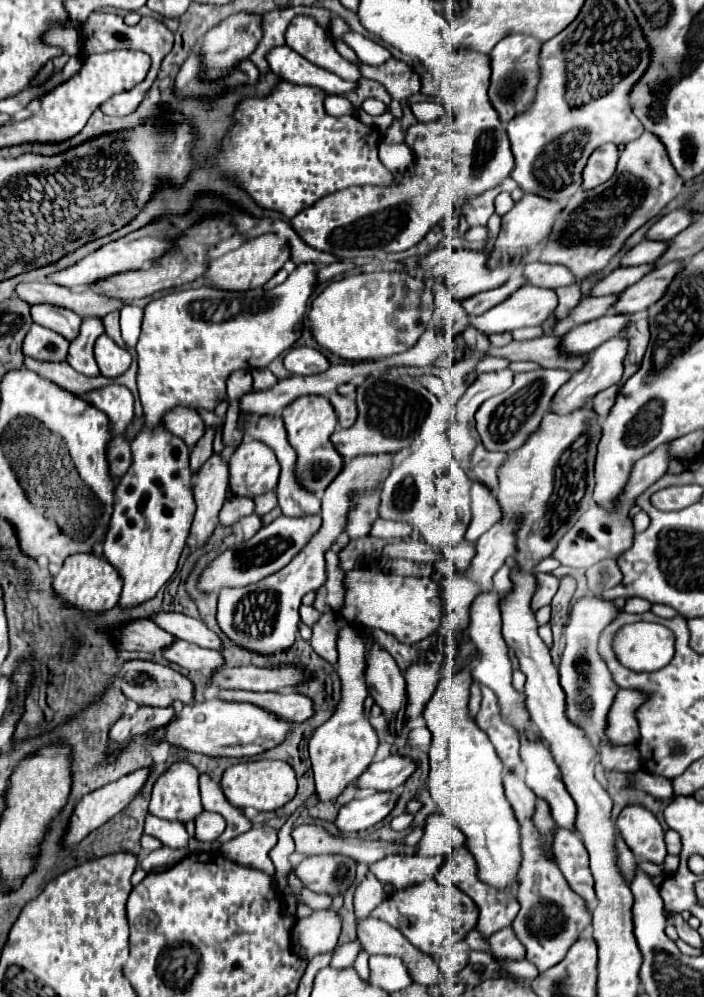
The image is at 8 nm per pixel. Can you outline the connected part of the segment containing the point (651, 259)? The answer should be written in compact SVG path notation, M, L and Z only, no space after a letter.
M641 241L621 259L621 265L631 267L641 263L655 263L657 259L661 259L661 255L665 255L667 247L669 247L669 241Z

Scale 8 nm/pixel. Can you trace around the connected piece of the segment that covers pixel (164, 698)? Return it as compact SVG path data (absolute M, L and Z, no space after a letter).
M127 661L123 669L119 671L117 683L129 699L137 701L139 705L149 705L149 707L171 707L175 703L189 705L193 703L193 697L195 697L195 687L185 675L173 671L171 667L157 665L153 661Z

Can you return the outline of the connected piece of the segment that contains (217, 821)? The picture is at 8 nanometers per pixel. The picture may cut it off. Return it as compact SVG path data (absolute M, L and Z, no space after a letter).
M205 811L203 815L199 815L199 819L195 819L195 825L195 835L201 841L215 841L225 829L223 817L215 815L213 811Z

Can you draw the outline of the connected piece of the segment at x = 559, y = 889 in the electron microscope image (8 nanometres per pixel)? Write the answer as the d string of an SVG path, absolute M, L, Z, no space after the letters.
M507 773L503 785L505 795L521 825L521 851L523 851L523 863L519 869L519 883L517 883L517 899L521 903L521 911L513 921L513 931L525 947L525 959L531 961L539 971L547 971L567 955L569 947L579 939L581 929L591 925L591 913L585 901L569 889L561 869L557 867L553 857L547 855L543 847L539 829L533 823L537 797L525 785L523 777L519 777L517 773Z

